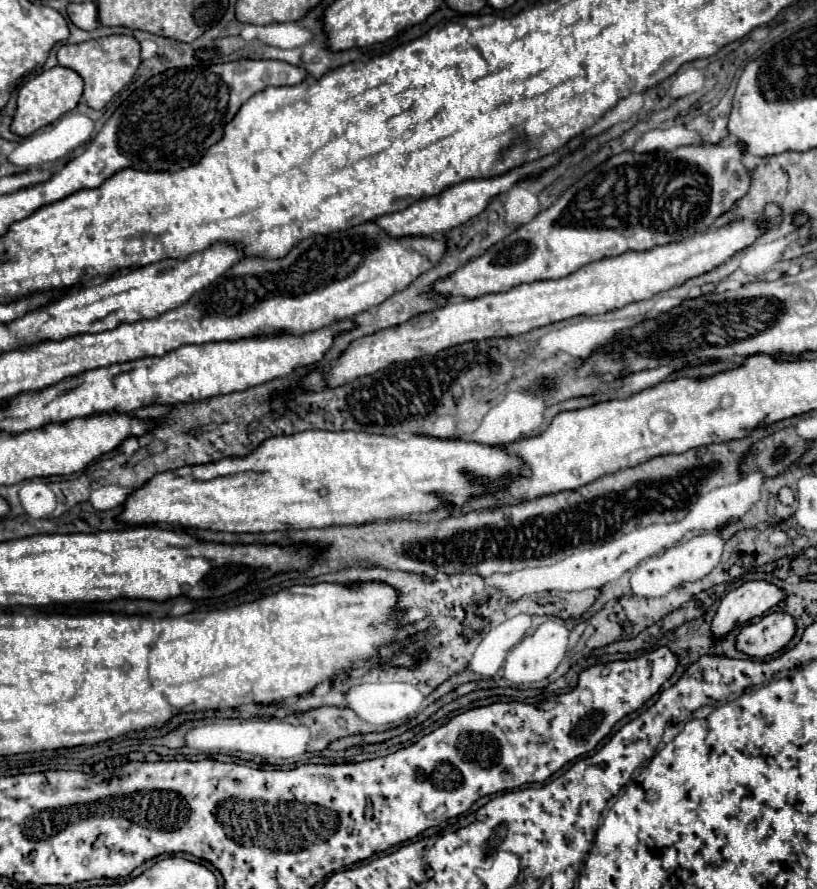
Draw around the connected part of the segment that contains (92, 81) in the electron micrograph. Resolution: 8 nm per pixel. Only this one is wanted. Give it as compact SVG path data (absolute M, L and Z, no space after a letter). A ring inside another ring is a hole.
M107 36L97 40L87 40L81 44L65 44L57 52L57 60L61 66L71 68L83 76L85 90L83 98L93 110L101 110L115 94L119 94L135 76L141 64L141 48L133 36Z

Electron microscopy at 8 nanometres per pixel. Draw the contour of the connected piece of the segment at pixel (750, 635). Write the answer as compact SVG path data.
M771 612L747 624L735 638L735 648L751 658L779 652L795 634L795 620L787 612Z

